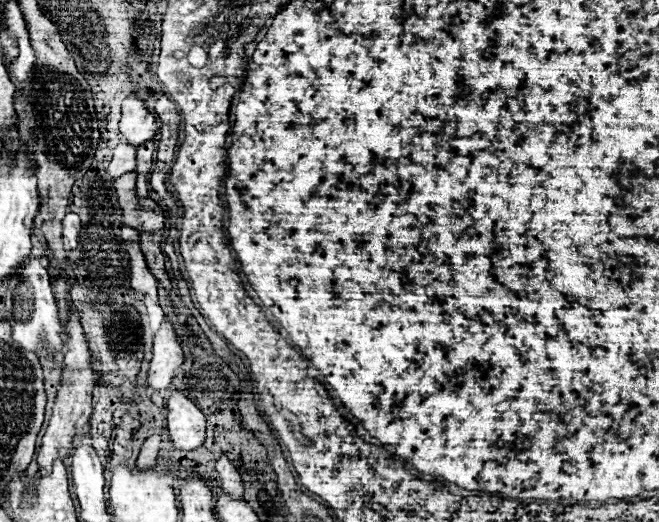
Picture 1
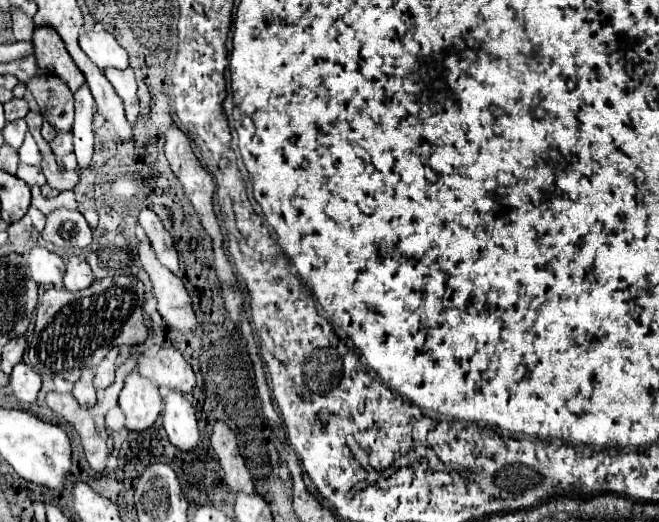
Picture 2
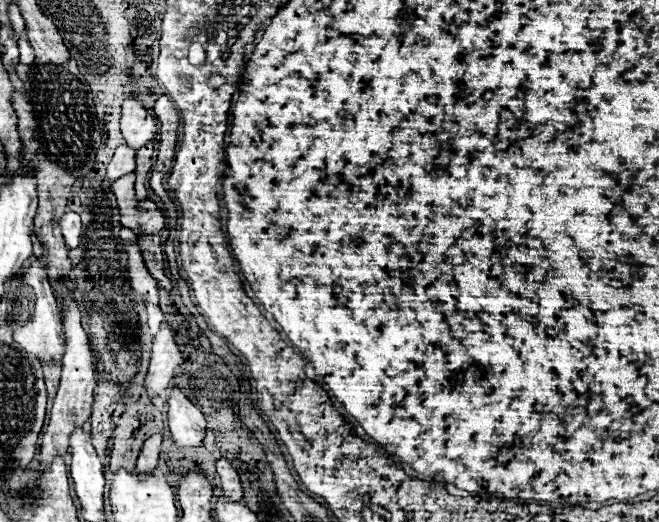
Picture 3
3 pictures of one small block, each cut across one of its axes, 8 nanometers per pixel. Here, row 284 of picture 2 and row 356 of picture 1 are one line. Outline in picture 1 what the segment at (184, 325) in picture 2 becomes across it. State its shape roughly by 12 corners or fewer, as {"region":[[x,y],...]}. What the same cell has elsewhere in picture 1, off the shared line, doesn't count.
{"region":[[164,318],[154,336],[148,386],[166,390],[182,362],[182,344]]}

